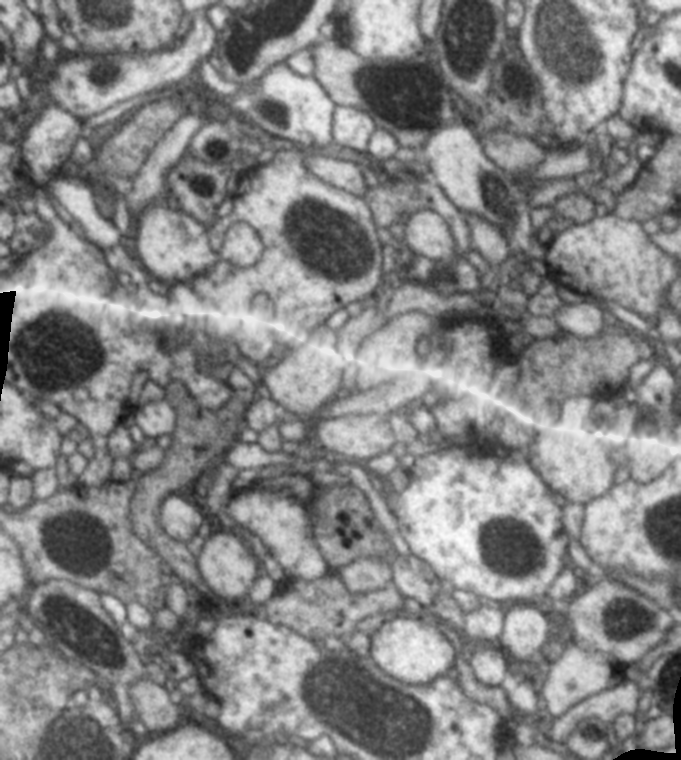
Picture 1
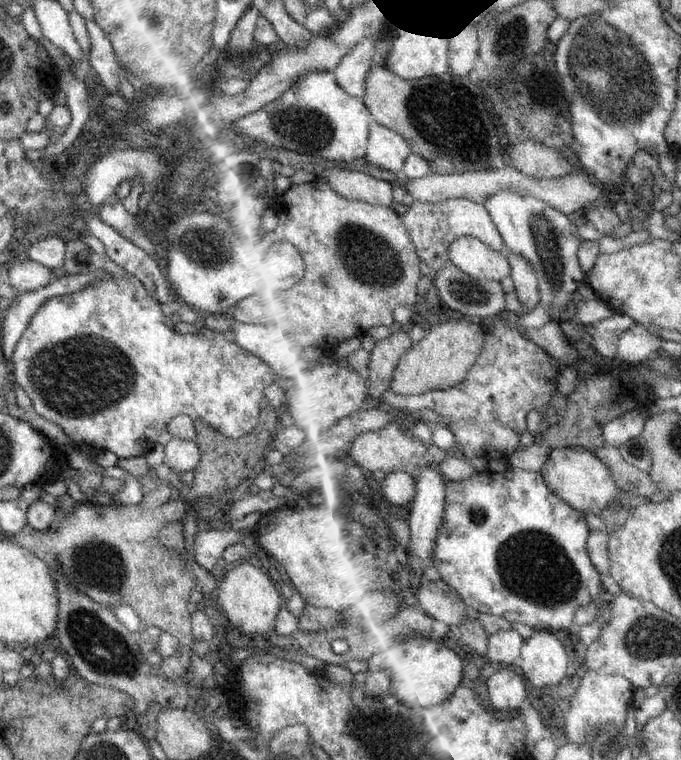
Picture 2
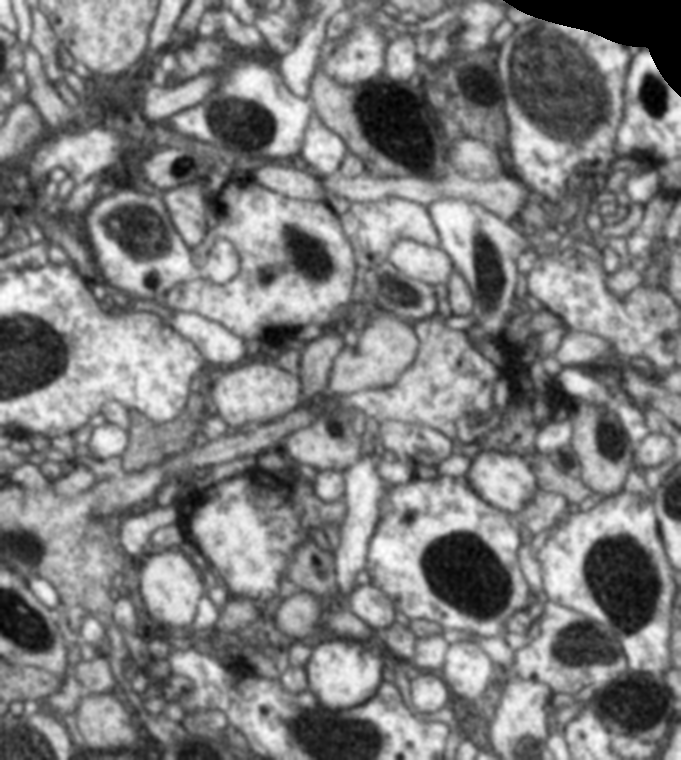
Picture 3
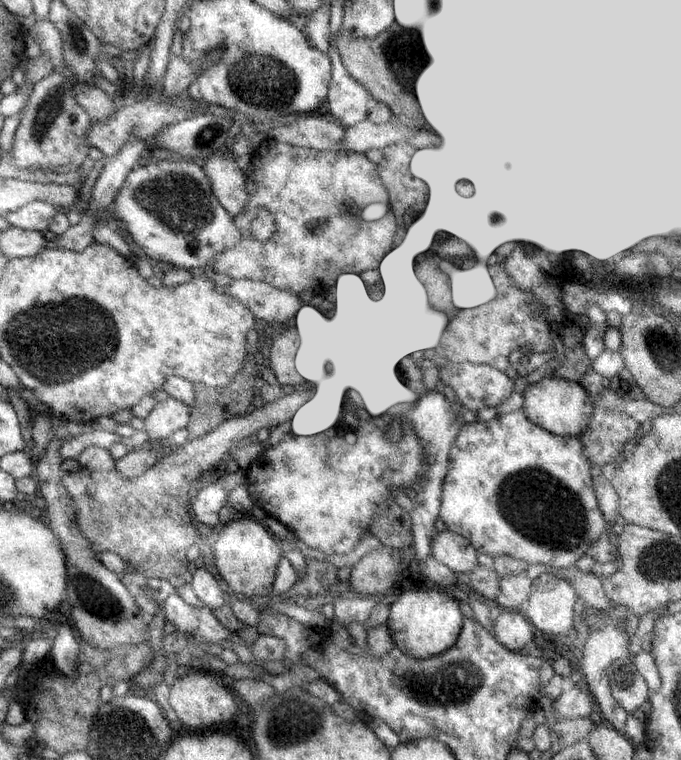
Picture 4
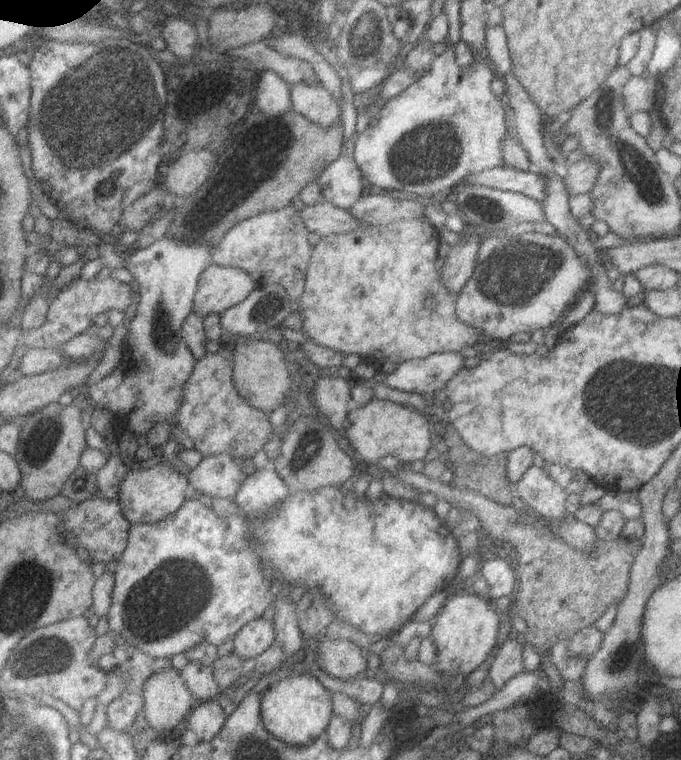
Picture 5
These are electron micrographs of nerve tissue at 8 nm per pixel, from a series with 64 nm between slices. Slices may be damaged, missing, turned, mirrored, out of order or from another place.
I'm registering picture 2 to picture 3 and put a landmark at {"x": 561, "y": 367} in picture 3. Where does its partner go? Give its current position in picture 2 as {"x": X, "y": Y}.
{"x": 627, "y": 360}

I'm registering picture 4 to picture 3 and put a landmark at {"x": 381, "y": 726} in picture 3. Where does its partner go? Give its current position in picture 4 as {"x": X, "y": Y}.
{"x": 472, "y": 667}

